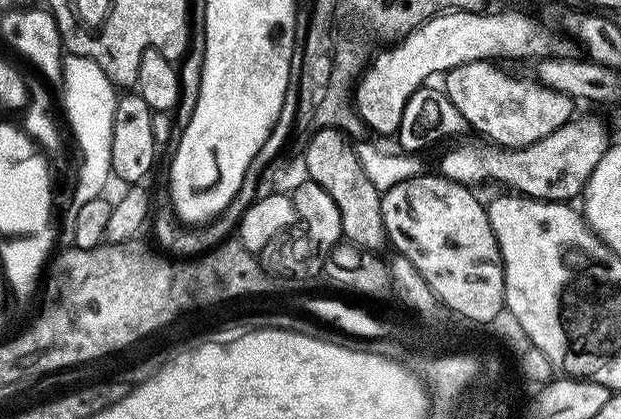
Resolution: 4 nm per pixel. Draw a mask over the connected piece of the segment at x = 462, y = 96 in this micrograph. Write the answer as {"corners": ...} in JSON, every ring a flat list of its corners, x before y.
{"corners":[[480,61,477,63,462,63,460,67,455,67,446,72,445,84,446,93,460,111,468,128,476,127,483,135,488,135,492,144,500,147,528,147,561,129,573,119,571,106,573,100,570,95,562,95,559,91,553,91,542,83,528,79,514,79,511,75,506,75,499,67,494,67,494,62]]}

